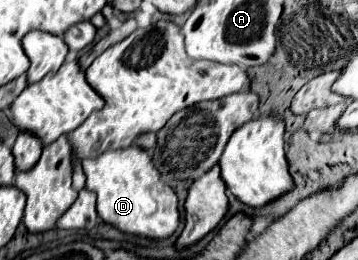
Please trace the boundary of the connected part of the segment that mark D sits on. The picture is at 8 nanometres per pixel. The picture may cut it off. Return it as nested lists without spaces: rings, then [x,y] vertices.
[[[128,147],[106,151],[94,159],[86,159],[82,167],[86,175],[86,189],[96,195],[96,213],[106,225],[112,225],[126,235],[156,241],[174,235],[180,223],[178,197],[172,187],[160,181],[160,173],[144,149]]]

